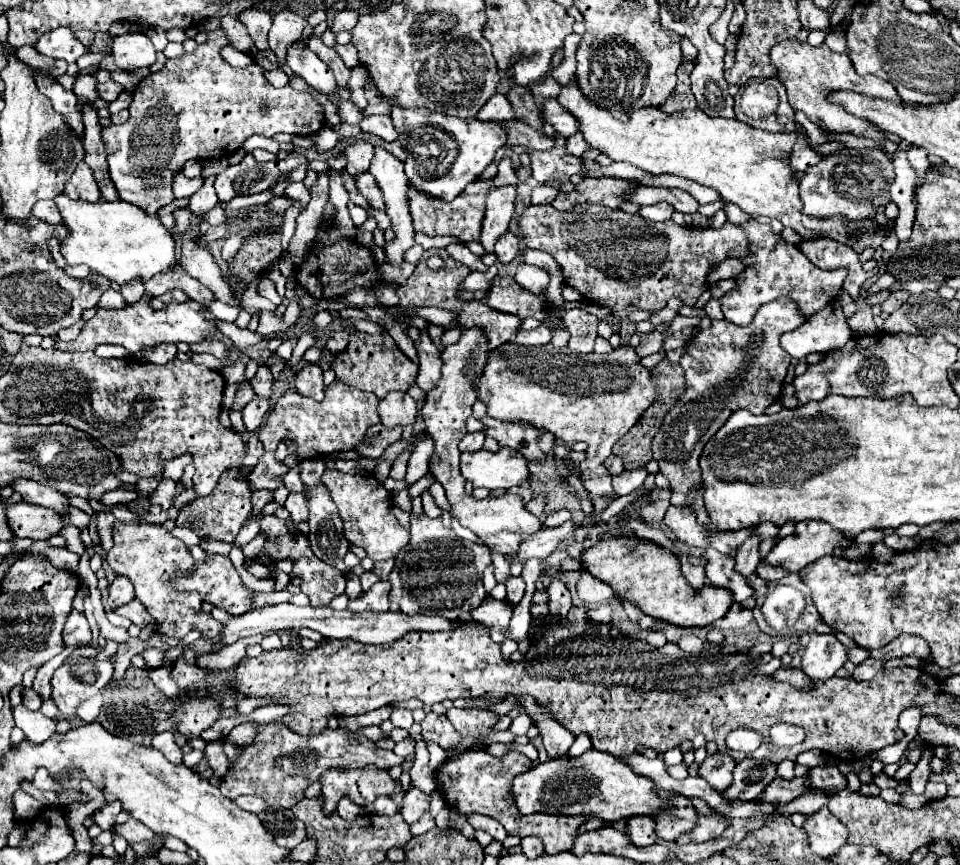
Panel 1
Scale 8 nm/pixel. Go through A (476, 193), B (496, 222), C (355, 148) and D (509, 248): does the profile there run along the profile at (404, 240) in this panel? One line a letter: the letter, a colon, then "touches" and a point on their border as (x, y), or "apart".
A: touches (410, 211)
B: apart
C: touches (371, 160)
D: apart

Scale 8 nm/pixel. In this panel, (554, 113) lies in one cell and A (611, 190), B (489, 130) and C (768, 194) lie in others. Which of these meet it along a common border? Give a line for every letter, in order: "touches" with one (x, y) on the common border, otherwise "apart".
A: apart
B: apart
C: touches (568, 112)

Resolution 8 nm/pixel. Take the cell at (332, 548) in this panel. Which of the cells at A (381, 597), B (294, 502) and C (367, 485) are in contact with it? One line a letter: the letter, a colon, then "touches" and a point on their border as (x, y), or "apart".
A: apart
B: touches (306, 506)
C: touches (334, 505)

